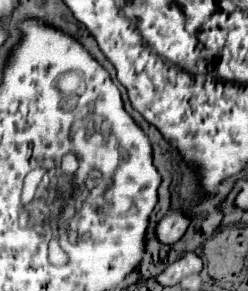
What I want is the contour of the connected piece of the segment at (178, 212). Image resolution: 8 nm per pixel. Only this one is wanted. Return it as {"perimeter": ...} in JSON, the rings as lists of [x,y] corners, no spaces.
{"perimeter":[[[176,208],[176,210],[170,210],[168,216],[164,216],[158,226],[156,226],[156,236],[160,242],[164,244],[174,244],[178,242],[184,232],[188,230],[192,218],[182,210],[182,208]]]}

